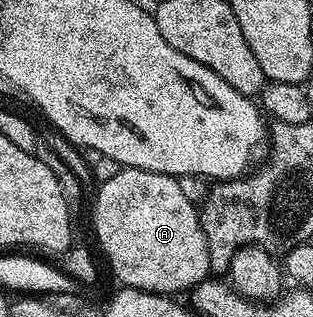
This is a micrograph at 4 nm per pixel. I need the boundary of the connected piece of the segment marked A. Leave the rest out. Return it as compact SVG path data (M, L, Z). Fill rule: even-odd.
M148 170L116 171L95 194L95 234L116 280L124 287L164 296L193 290L212 269L199 210L183 191L182 181Z

